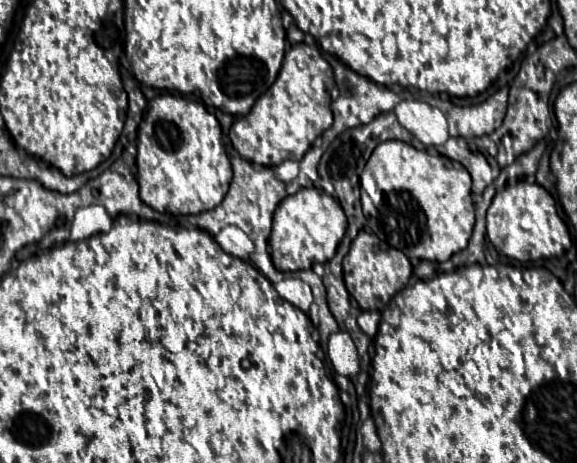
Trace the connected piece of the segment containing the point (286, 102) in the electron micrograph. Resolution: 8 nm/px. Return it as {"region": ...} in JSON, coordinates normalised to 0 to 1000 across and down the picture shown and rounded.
{"region":[[[527,93],[508,97],[492,123],[492,140],[489,140],[475,184],[440,222],[437,240],[426,253],[416,253],[406,261],[406,270],[399,279],[399,300],[402,300],[406,322],[423,343],[447,352],[447,356],[461,356],[461,361],[482,361],[496,343],[520,348],[527,339],[527,330],[537,322],[537,313],[544,309],[544,300],[575,270],[574,210],[568,194],[579,188],[579,177],[575,147],[551,102]]]}

